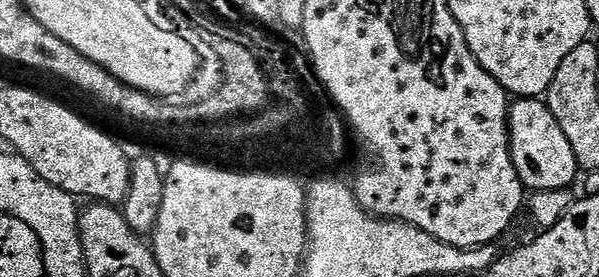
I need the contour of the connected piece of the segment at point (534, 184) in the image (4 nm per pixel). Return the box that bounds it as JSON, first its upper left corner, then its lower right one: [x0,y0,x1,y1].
[507,99,581,192]

